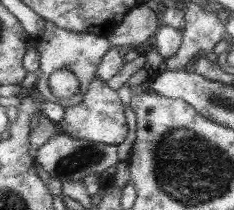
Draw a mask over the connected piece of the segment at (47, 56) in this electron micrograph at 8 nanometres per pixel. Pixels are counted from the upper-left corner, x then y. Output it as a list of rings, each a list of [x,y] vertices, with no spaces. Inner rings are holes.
[[[46,21],[45,31],[38,38],[38,51],[40,54],[38,80],[32,87],[33,90],[37,90],[41,93],[41,96],[49,102],[56,102],[63,107],[70,107],[79,104],[83,100],[83,94],[87,92],[89,85],[93,81],[93,78],[97,75],[99,63],[102,56],[111,49],[113,46],[109,44],[109,39],[103,35],[96,35],[90,32],[73,32],[59,28],[55,23]],[[67,67],[71,70],[75,77],[78,79],[80,88],[78,94],[69,98],[56,97],[53,91],[49,88],[48,79],[55,70]]]

